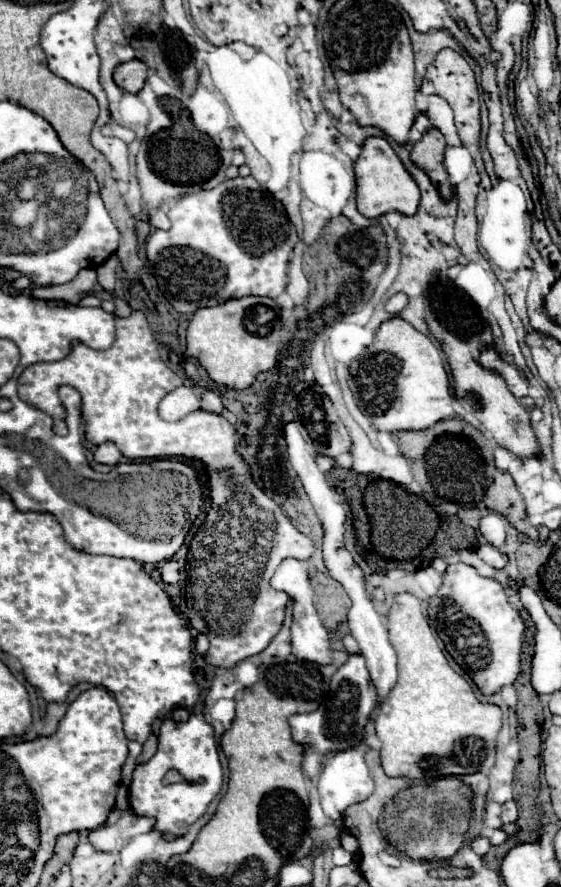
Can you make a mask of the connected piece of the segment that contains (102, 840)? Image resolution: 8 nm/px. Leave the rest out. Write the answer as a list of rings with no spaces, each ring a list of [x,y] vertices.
[[[131,810],[121,812],[119,820],[113,826],[99,826],[97,830],[89,832],[89,842],[103,852],[119,852],[123,844],[129,842],[129,838],[151,832],[155,826],[155,818],[137,816]]]

